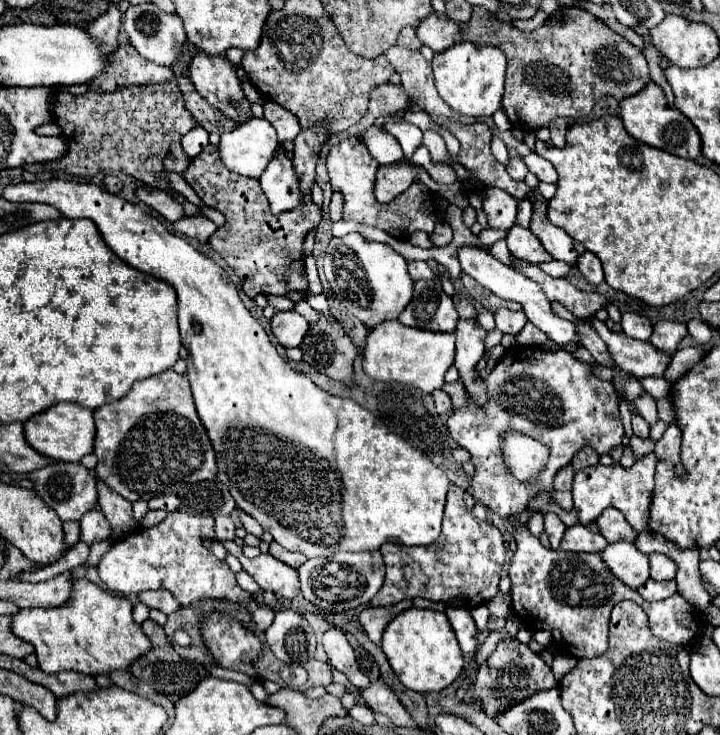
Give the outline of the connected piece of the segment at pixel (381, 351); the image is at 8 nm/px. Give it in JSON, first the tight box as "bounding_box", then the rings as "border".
{"bounding_box":[364,320,454,392],"border":[[[398,320],[378,324],[370,330],[364,346],[364,372],[378,382],[402,382],[424,392],[444,386],[444,374],[454,364],[454,334],[426,332],[400,324]]]}

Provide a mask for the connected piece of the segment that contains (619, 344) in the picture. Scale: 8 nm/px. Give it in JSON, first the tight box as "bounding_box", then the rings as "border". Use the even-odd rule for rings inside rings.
{"bounding_box":[602,328,670,378],"border":[[[608,328],[602,338],[608,342],[608,352],[614,360],[614,366],[628,374],[634,374],[636,378],[664,376],[664,370],[670,364],[670,356],[656,350],[650,342],[640,342],[626,334],[610,332]]]}

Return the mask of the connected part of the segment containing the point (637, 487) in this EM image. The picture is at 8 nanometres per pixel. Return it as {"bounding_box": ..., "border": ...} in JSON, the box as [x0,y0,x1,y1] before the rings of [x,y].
{"bounding_box":[574,454,658,532],"border":[[[648,454],[640,460],[636,460],[630,468],[622,468],[620,464],[612,466],[590,466],[582,468],[574,476],[574,508],[578,512],[580,524],[594,522],[608,506],[618,508],[626,520],[636,528],[638,532],[648,532],[648,504],[652,502],[652,490],[654,490],[654,468],[658,460],[654,454]]]}

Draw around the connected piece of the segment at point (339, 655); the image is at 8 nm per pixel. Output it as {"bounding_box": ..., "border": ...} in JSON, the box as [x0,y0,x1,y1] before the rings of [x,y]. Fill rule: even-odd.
{"bounding_box":[322,628,370,690],"border":[[[338,628],[328,630],[322,638],[322,644],[328,654],[328,662],[334,670],[340,670],[342,674],[346,674],[348,680],[360,690],[364,690],[370,684],[369,678],[361,671],[354,650],[348,644],[342,630],[338,630]]]}

